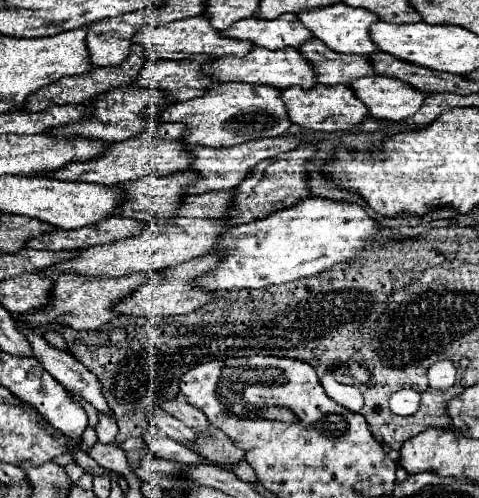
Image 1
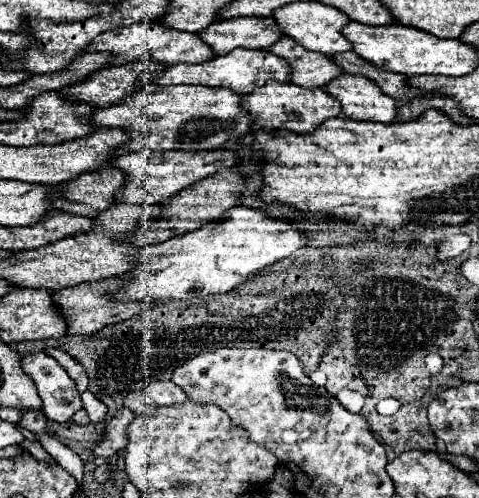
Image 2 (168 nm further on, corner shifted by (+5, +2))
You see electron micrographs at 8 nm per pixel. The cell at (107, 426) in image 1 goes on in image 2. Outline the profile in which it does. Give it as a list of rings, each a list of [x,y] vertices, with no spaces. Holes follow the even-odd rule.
[[[85,391],[83,395],[83,409],[87,411],[87,415],[89,415],[89,419],[91,419],[91,423],[101,423],[101,421],[105,421],[105,405],[99,401],[99,399],[95,399],[89,391]]]

